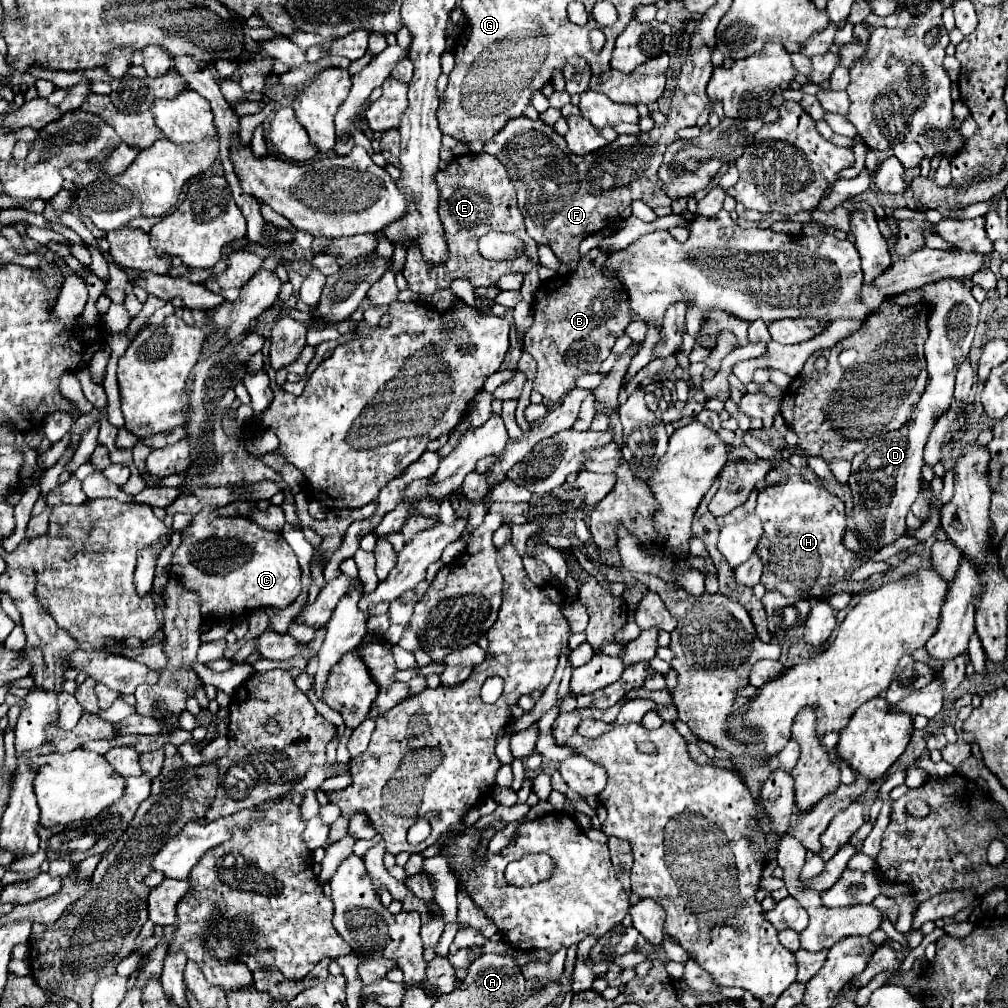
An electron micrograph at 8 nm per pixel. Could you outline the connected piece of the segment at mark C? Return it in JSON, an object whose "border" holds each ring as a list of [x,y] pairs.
{"border":[[[205,506],[195,514],[187,528],[181,530],[181,544],[173,552],[167,578],[177,580],[185,590],[199,594],[203,620],[239,618],[259,608],[287,608],[301,594],[301,568],[295,552],[281,534],[267,532],[245,516],[221,516],[219,506]]]}

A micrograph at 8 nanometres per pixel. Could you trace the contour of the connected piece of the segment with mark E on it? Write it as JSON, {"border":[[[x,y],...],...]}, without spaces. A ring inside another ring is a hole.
{"border":[[[473,152],[455,156],[447,164],[445,170],[437,170],[435,180],[439,188],[439,216],[443,220],[451,258],[445,264],[429,266],[421,258],[419,248],[417,246],[411,248],[405,268],[403,268],[403,276],[407,278],[415,294],[431,296],[439,290],[449,288],[451,282],[457,278],[465,278],[471,282],[473,288],[479,288],[479,286],[491,286],[503,274],[509,274],[509,272],[523,272],[523,274],[531,272],[531,268],[537,264],[537,244],[531,238],[527,238],[523,214],[517,208],[515,186],[511,184],[511,178],[507,176],[507,168],[495,156],[473,154]],[[491,230],[511,232],[519,236],[527,244],[525,254],[507,262],[485,260],[477,250],[477,240],[485,232],[491,232]]]}

